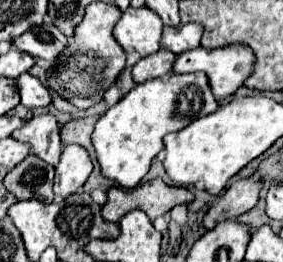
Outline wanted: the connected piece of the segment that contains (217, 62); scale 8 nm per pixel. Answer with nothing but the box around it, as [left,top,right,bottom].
[173,43,255,99]

